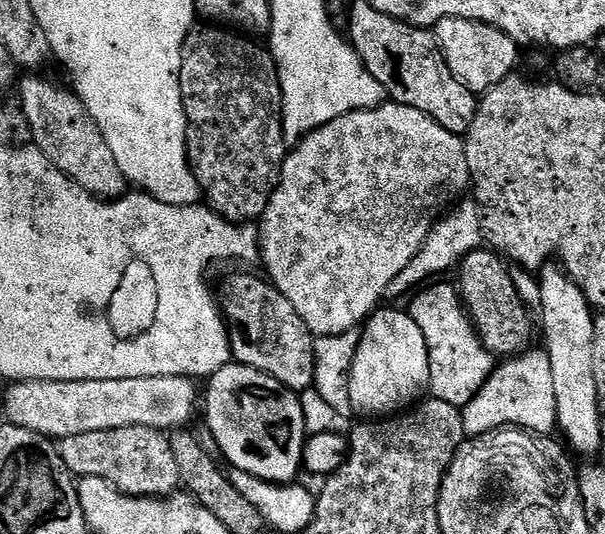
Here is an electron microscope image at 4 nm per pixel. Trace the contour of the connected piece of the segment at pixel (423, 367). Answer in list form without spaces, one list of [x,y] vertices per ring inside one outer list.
[[[376,310],[366,320],[361,331],[360,345],[357,347],[356,356],[353,357],[351,375],[348,377],[349,401],[352,402],[354,414],[359,417],[394,416],[408,405],[422,400],[430,388],[429,349],[426,347],[425,335],[421,333],[420,326],[406,310],[383,310]]]

